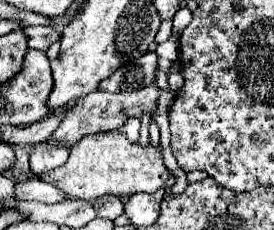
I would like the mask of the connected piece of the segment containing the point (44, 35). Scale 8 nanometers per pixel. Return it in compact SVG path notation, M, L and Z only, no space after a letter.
M27 27L23 33L27 35L29 47L41 51L47 51L55 41L59 41L59 33L53 27Z

